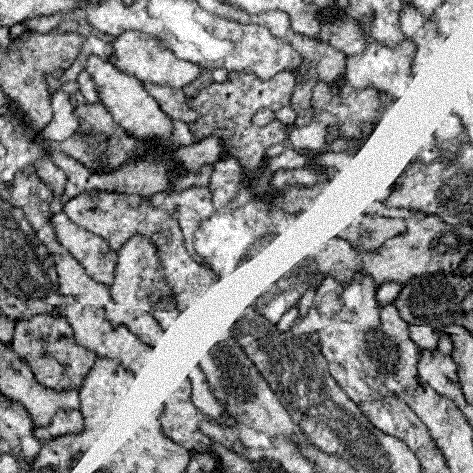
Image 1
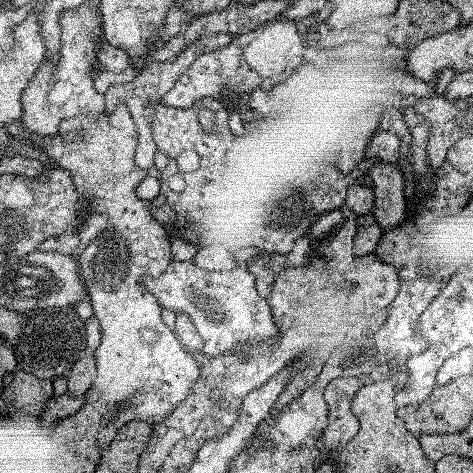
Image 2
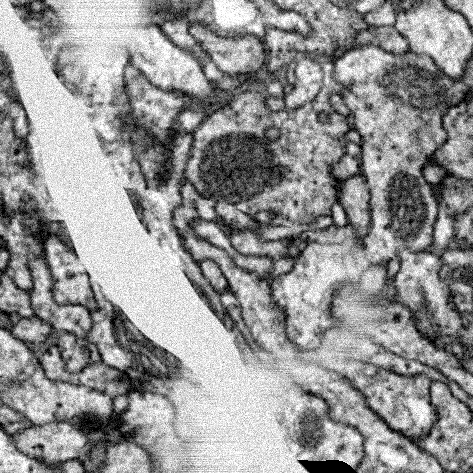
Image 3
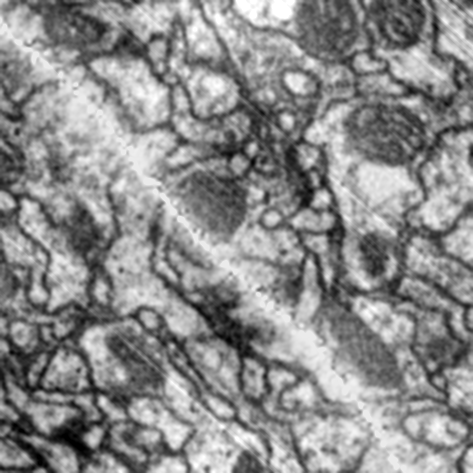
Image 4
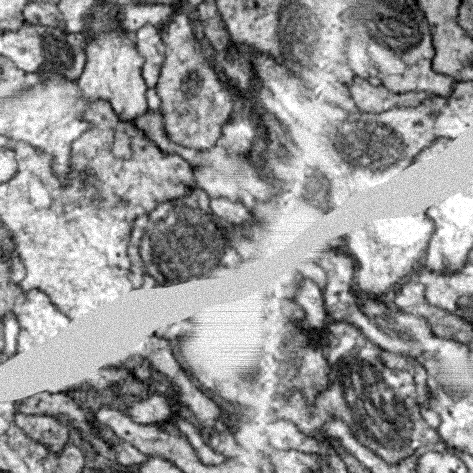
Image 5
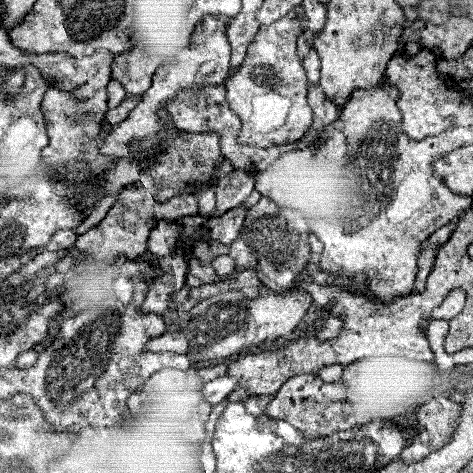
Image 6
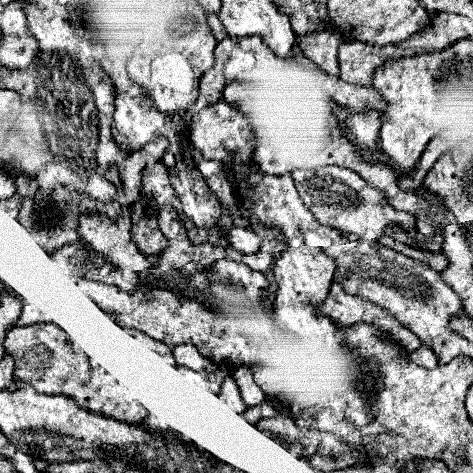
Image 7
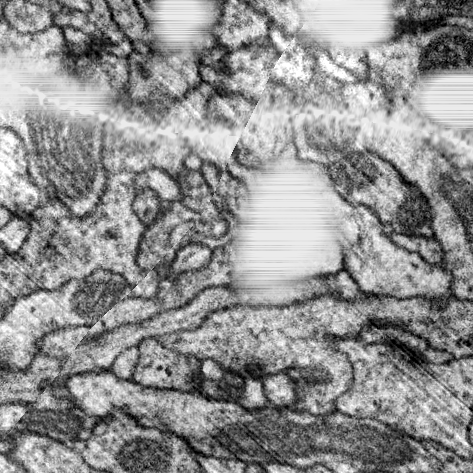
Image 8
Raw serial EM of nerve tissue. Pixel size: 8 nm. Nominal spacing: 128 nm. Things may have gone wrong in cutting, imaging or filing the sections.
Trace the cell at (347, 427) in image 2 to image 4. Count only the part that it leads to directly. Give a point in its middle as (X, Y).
(147, 411)

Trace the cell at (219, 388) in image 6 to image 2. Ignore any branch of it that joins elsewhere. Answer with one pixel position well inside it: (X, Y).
(224, 309)

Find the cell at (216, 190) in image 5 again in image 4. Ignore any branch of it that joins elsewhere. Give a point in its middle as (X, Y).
(186, 153)

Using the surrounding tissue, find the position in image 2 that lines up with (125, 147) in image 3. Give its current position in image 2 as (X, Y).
(400, 216)

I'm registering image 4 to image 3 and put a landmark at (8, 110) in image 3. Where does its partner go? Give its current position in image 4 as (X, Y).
(39, 129)

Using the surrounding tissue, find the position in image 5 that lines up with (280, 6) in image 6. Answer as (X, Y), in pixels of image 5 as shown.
(181, 5)

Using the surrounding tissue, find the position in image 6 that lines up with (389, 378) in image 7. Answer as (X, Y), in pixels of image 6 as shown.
(47, 378)

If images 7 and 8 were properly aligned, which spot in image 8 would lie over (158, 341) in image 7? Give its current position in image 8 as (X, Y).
(174, 351)

